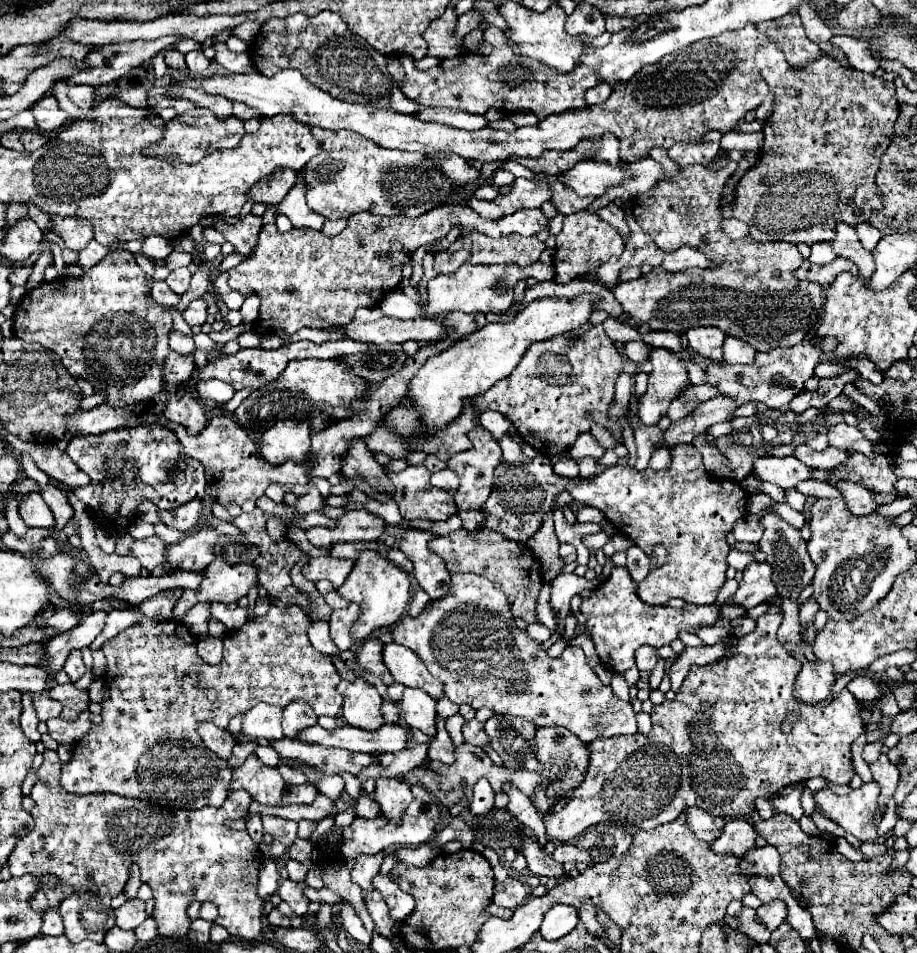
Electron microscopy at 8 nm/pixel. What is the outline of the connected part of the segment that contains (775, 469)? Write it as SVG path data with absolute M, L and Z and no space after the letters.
M761 457L753 463L753 471L761 481L769 481L781 489L791 489L799 481L811 479L813 473L813 469L805 467L797 457Z

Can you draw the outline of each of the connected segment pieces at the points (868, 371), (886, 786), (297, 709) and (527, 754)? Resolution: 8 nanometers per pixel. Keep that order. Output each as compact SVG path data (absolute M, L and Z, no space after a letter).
M847 359L843 365L849 365L853 369L859 371L859 375L871 383L881 383L883 381L883 373L875 369L875 365L869 359Z
M879 755L879 759L875 763L869 765L871 767L871 773L873 773L873 781L879 783L881 787L881 794L878 797L878 804L880 810L884 813L886 804L890 797L893 797L895 793L895 787L899 783L899 771L897 771L897 765L893 765L887 755Z
M295 701L289 705L289 709L283 711L283 733L287 737L293 737L297 735L297 731L303 731L315 723L317 723L317 715L307 703Z
M493 715L485 721L485 733L505 767L525 767L531 771L541 767L535 757L535 725L529 719Z

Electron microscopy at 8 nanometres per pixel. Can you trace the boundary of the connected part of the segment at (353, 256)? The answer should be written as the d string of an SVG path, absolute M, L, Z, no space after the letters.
M441 205L419 217L385 217L361 211L349 217L347 227L335 237L309 229L279 233L275 223L271 223L263 225L253 255L241 265L229 269L229 287L239 291L243 297L257 295L261 299L259 317L255 321L259 335L271 335L277 329L287 335L299 331L301 327L325 329L325 323L329 323L329 327L341 327L353 319L353 311L361 307L379 307L381 301L399 287L403 275L401 265L393 265L393 241L399 241L403 253L411 255L421 245L429 245L435 239L445 237L453 223L461 225L461 233L481 231L493 239L499 239L509 233L537 235L549 225L549 219L541 213L541 209L521 209L513 215L505 215L505 219L497 219L497 223L489 223L489 219L481 219L481 215L477 215L471 207Z

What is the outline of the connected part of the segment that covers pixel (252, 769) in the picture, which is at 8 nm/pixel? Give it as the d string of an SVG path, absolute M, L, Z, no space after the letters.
M249 755L247 761L233 769L229 791L245 789L255 801L263 805L277 805L283 801L285 781L277 767L267 767L257 755Z

